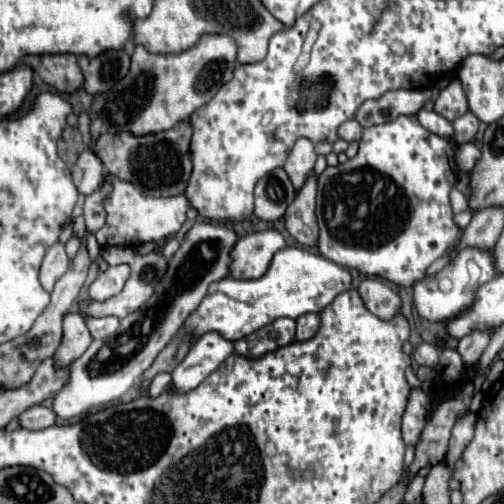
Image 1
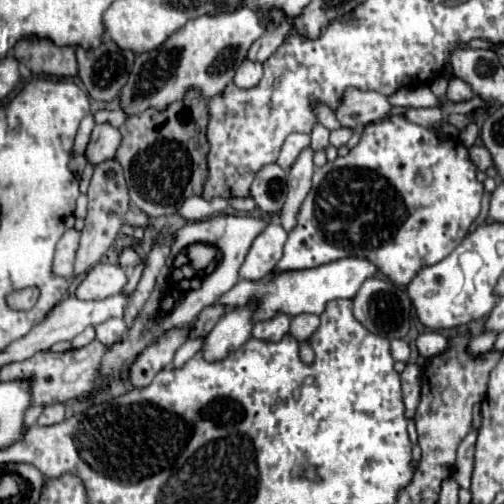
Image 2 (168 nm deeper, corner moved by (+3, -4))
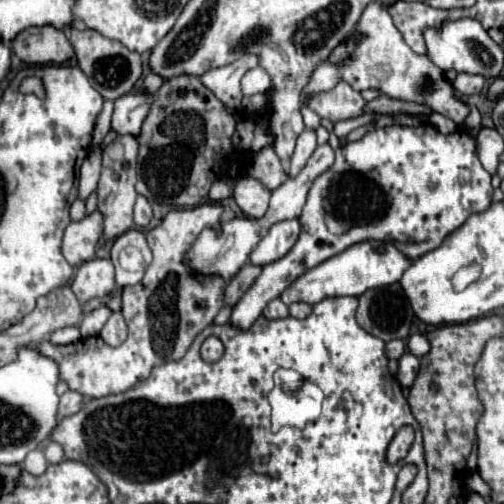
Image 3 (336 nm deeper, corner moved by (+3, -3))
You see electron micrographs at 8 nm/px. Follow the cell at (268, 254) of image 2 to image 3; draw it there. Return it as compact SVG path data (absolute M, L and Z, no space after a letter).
M297 219L275 223L269 229L269 233L259 241L259 245L253 249L253 253L249 255L249 263L257 263L259 267L263 267L267 263L281 259L297 241L299 231L301 227Z

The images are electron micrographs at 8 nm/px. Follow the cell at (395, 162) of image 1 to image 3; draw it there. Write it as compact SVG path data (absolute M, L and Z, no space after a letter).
M389 125L367 133L359 141L339 147L335 151L335 163L331 169L321 173L309 189L307 203L299 215L301 235L297 243L285 257L263 267L257 283L253 283L253 287L249 287L249 291L235 303L227 323L247 331L261 317L267 303L279 297L289 283L355 243L371 239L405 243L405 255L409 259L417 259L423 253L439 247L457 227L465 223L465 219L469 219L469 215L481 213L491 205L491 175L483 169L475 151L475 139L463 127L459 127L455 133L443 135L433 125Z

